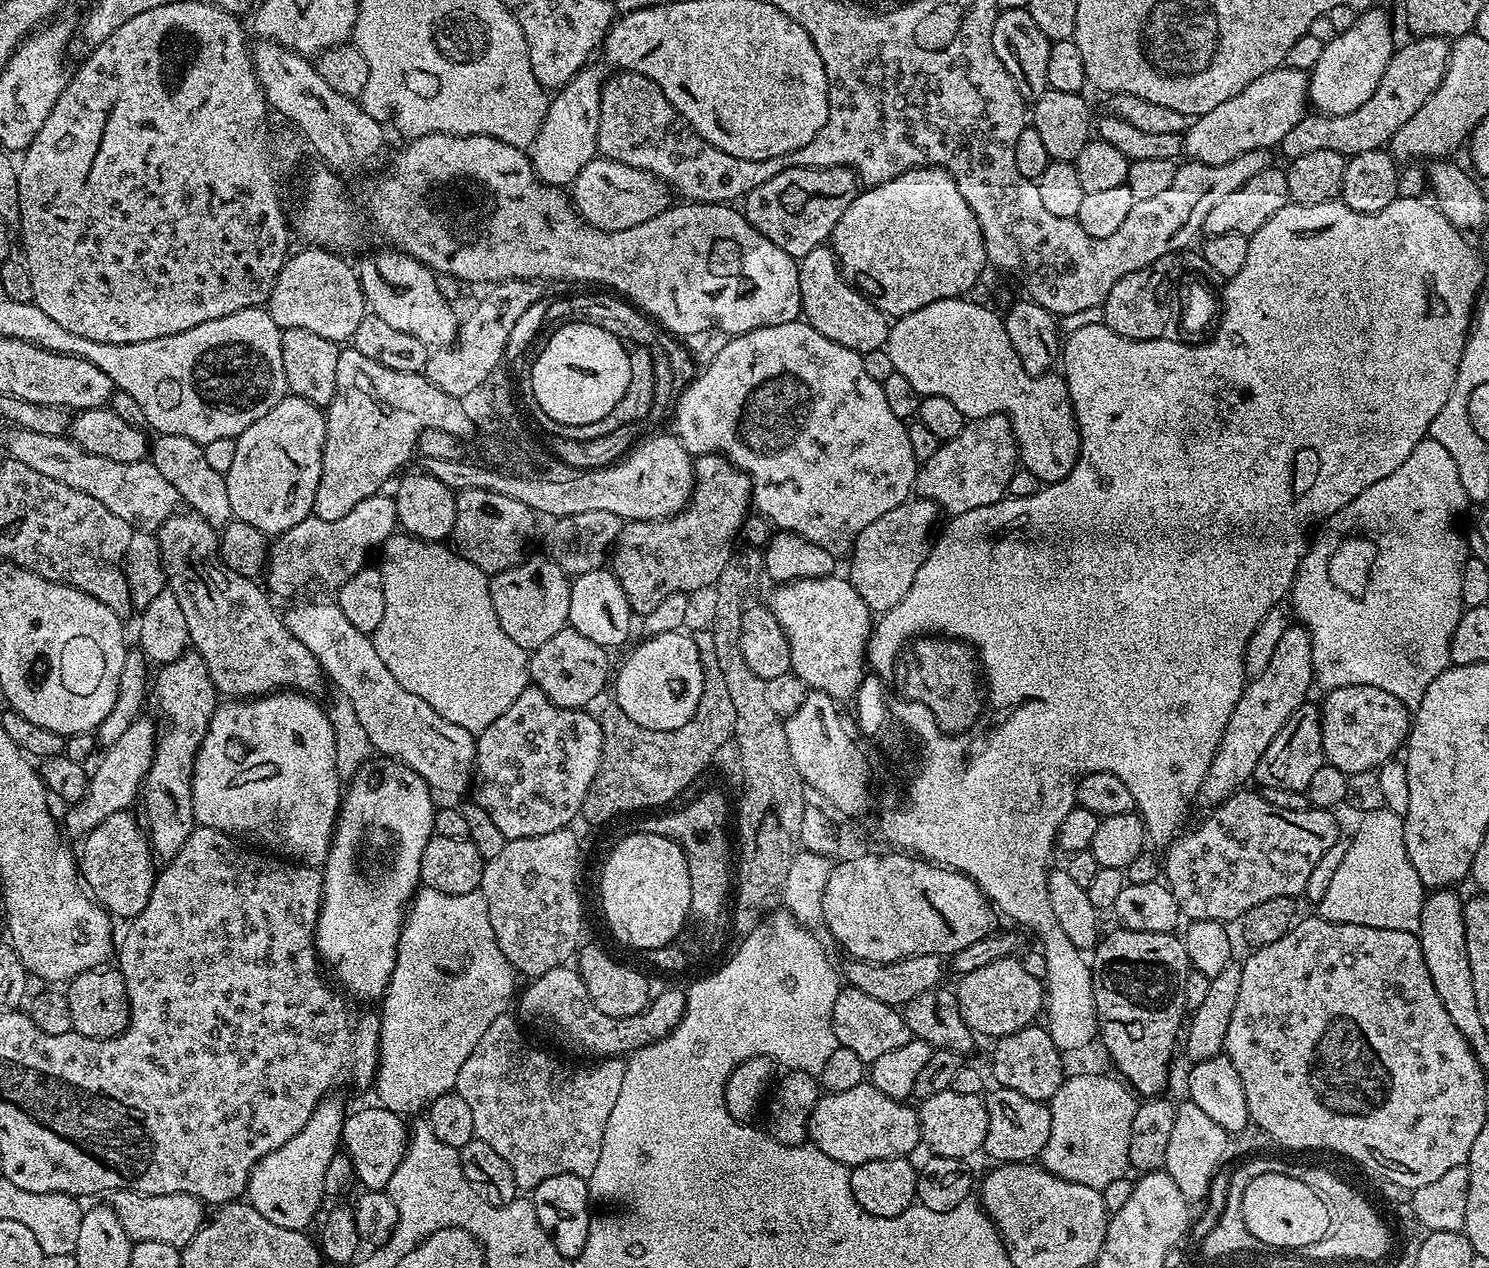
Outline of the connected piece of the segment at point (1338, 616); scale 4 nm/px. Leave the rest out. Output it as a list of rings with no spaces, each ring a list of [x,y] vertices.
[[[1426,438],[1414,446],[1410,458],[1394,470],[1394,474],[1386,474],[1382,482],[1374,482],[1374,486],[1366,486],[1362,494],[1358,494],[1342,511],[1329,516],[1326,529],[1320,536],[1320,549],[1309,550],[1304,555],[1304,561],[1296,571],[1296,583],[1290,593],[1292,608],[1301,625],[1307,628],[1308,638],[1312,643],[1312,675],[1317,685],[1321,684],[1324,690],[1341,688],[1342,686],[1378,686],[1378,690],[1386,690],[1394,694],[1409,710],[1415,710],[1422,702],[1422,694],[1442,670],[1450,666],[1450,638],[1454,634],[1454,626],[1458,626],[1460,613],[1464,611],[1462,602],[1462,570],[1464,563],[1470,559],[1468,544],[1460,537],[1456,529],[1456,519],[1466,505],[1466,497],[1462,490],[1462,482],[1458,479],[1458,466],[1454,466],[1454,458],[1438,442]]]

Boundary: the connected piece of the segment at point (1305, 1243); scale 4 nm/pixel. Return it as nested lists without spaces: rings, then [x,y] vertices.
[[[1266,1173],[1254,1178],[1242,1199],[1242,1213],[1245,1214],[1246,1226],[1250,1234],[1260,1240],[1261,1245],[1272,1248],[1308,1248],[1311,1244],[1319,1245],[1328,1235],[1332,1219],[1328,1207],[1324,1204],[1323,1195],[1317,1189],[1306,1186],[1303,1179],[1288,1177],[1286,1173]]]

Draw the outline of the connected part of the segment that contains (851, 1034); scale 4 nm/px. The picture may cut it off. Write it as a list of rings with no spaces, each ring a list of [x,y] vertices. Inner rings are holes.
[[[851,986],[841,987],[838,998],[834,998],[832,1029],[839,1047],[854,1050],[866,1062],[882,1058],[882,1054],[890,1054],[890,1050],[898,1050],[898,1046],[906,1046],[914,1039],[899,1007],[878,1002],[878,998],[870,998],[870,994],[862,994],[862,990]]]

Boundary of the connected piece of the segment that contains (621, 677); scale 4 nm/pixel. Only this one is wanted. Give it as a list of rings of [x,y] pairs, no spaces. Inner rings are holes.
[[[684,630],[648,636],[625,658],[620,673],[615,673],[614,684],[615,680],[615,707],[634,718],[638,726],[646,726],[646,730],[678,730],[678,726],[686,726],[694,718],[702,698],[704,671],[696,641]]]

